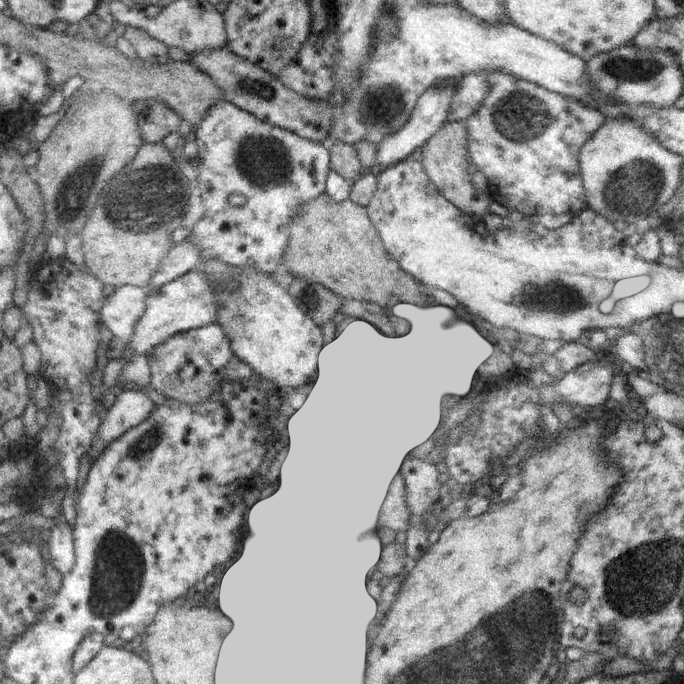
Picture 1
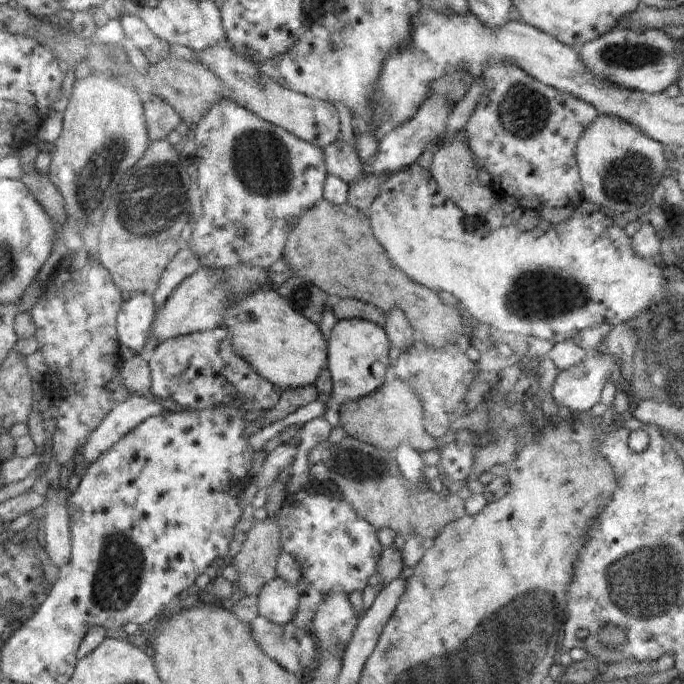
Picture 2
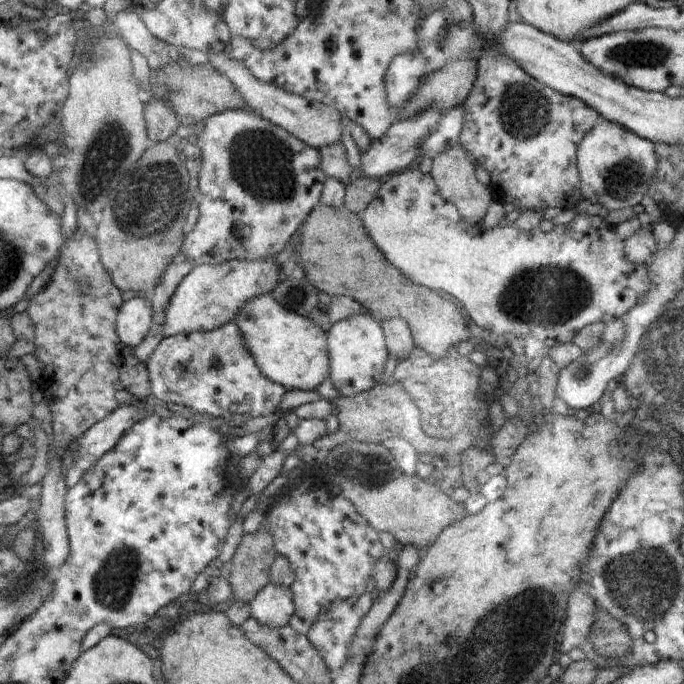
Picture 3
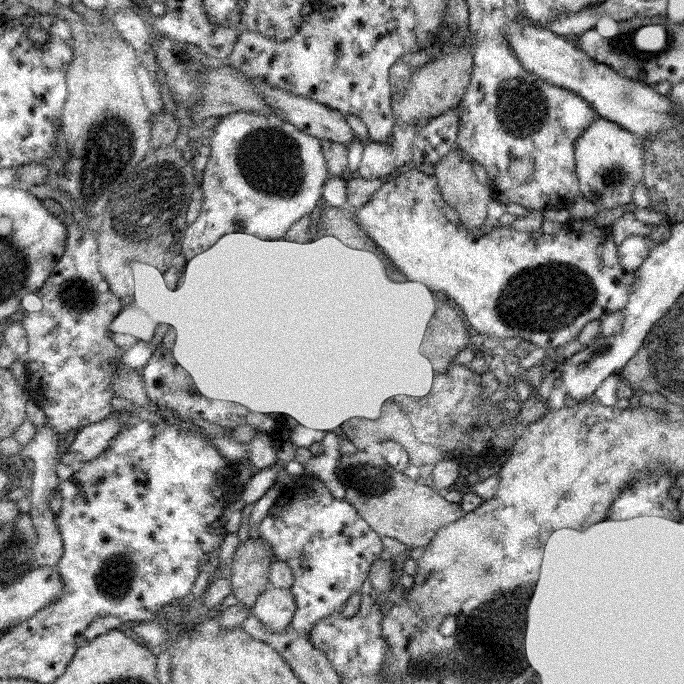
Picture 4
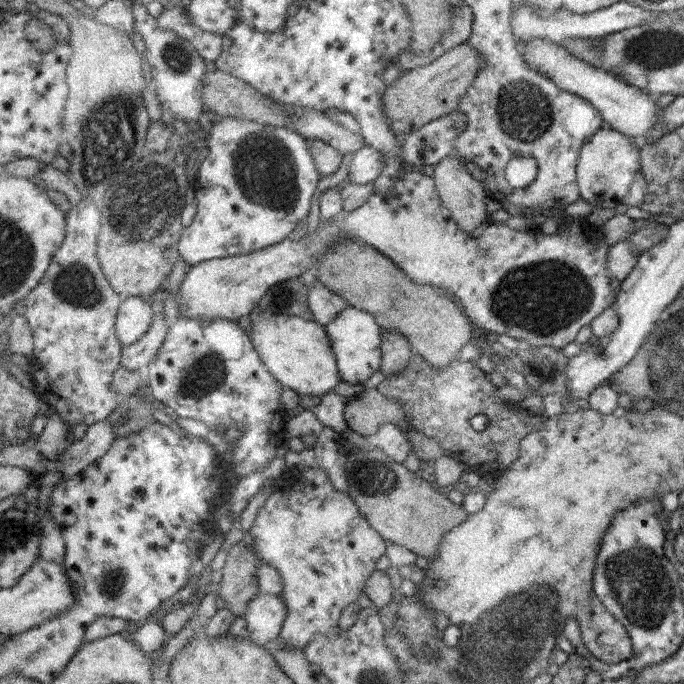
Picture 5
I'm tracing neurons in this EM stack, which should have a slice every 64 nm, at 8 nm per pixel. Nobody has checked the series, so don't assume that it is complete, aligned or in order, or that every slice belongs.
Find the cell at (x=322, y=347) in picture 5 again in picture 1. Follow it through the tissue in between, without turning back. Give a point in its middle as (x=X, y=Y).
(x=268, y=331)

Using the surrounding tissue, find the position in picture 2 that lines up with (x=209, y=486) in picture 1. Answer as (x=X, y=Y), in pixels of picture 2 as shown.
(x=211, y=483)

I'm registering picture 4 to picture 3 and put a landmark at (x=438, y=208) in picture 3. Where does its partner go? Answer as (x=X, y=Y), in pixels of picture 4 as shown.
(x=440, y=209)

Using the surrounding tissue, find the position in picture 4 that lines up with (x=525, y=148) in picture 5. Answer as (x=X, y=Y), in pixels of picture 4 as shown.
(x=523, y=146)

